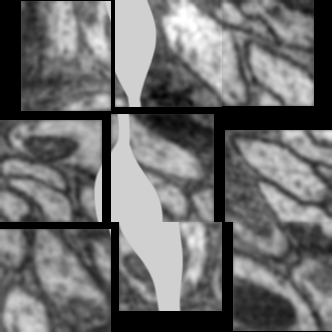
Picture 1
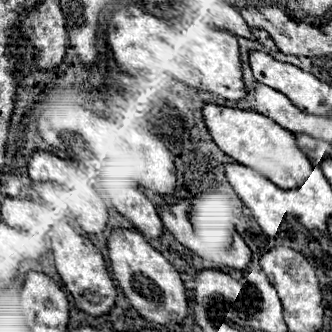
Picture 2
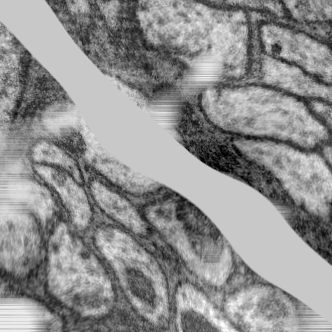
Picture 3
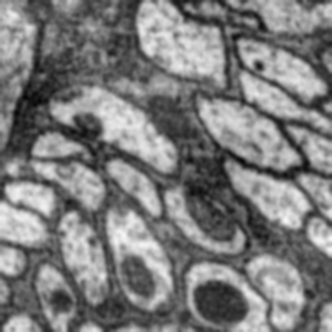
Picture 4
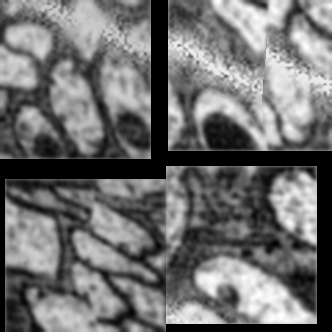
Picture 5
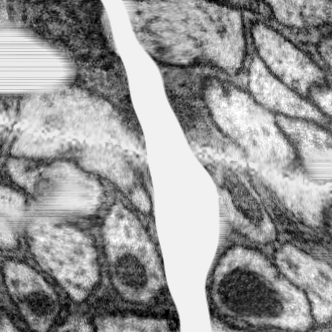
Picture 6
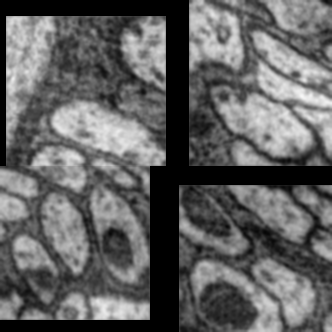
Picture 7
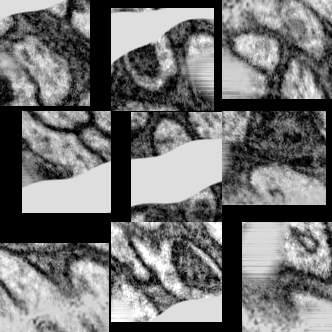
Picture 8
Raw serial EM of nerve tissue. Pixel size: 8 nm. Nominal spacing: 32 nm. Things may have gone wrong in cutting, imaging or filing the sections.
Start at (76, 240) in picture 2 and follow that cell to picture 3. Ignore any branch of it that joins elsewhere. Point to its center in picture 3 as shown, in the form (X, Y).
(77, 271)

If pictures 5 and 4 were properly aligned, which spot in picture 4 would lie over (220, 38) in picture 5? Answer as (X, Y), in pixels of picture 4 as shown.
(236, 213)

